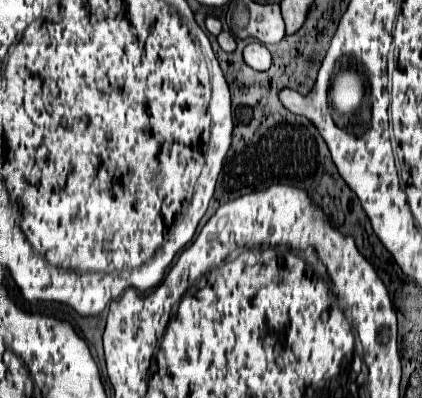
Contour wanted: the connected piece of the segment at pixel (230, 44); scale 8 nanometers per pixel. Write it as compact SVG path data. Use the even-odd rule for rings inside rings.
M220 32L220 34L216 36L216 40L218 40L218 46L220 46L224 52L234 52L236 40L234 40L234 36L232 36L230 32Z

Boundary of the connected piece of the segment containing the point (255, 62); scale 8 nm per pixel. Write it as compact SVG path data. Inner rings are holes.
M250 42L250 44L246 44L242 56L244 56L244 62L246 62L250 68L254 68L254 70L268 70L268 68L270 68L270 60L272 60L272 58L270 58L270 52L268 52L266 46L260 44L260 42Z

